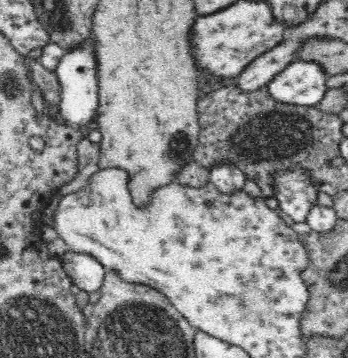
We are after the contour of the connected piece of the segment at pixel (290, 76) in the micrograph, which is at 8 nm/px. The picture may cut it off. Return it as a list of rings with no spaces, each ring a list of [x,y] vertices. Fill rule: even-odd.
[[[297,59],[268,83],[268,90],[280,102],[316,106],[322,101],[326,84],[325,67],[314,60]]]

